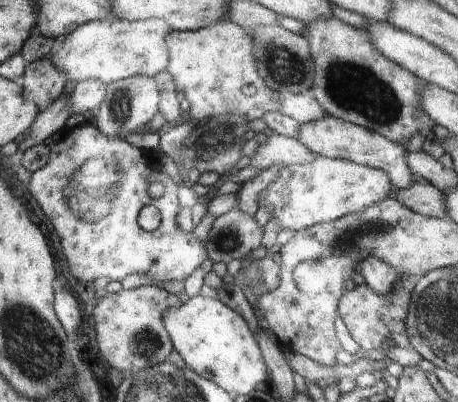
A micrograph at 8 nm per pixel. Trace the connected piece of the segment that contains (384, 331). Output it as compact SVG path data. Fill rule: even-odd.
M405 279L399 281L395 291L391 291L387 297L379 295L366 284L356 285L355 289L345 291L345 295L340 300L340 314L347 330L353 340L361 347L362 353L377 354L379 349L386 347L386 340L393 335L398 347L410 348L411 341L407 335L408 310L411 306L410 293L403 289Z

